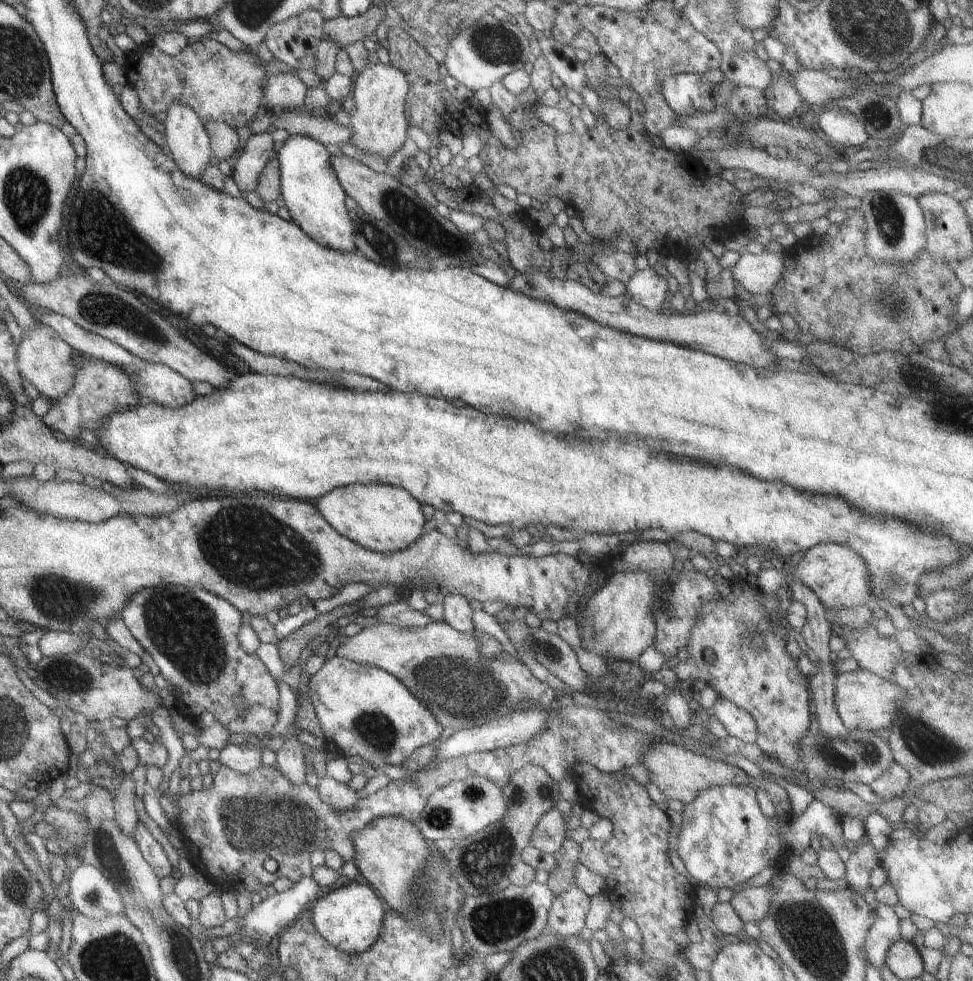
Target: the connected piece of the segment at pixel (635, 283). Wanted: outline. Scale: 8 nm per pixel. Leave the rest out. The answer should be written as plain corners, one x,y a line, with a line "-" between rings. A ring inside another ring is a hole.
651,267
637,270
628,282
623,283
626,297
650,310
663,308
665,299
670,294
667,279

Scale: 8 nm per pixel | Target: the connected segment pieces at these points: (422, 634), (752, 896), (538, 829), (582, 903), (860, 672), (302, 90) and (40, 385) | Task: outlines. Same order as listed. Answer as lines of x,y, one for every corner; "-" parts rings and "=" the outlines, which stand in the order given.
441,621
432,622
428,626
416,626
416,628
402,628
391,624
377,622
360,630
358,634
348,635
342,642
334,642
332,638
326,645
327,655
340,656
346,660
366,663
376,668
381,668
393,674
430,712
444,728
452,728
454,731
461,728
470,728
474,724
484,724
490,720
500,720
516,713
520,702
540,702
542,706
550,708
559,699
554,688
542,682
532,674
531,670
508,652
502,650
500,658
482,660
478,656
478,638
472,636
472,629
466,632
458,632
452,626
=
768,883
766,886
747,887
733,894
730,905
743,922
759,924
768,914
769,904
774,890
=
554,808
545,812
536,823
529,845
546,853
558,853
562,842
566,840
566,820
564,813
=
576,884
562,892
551,904
548,922
543,932
554,932
562,938
577,936
585,927
590,899
=
860,668
850,672
838,672
836,680
834,680
836,714
848,730
879,732
882,728
890,727
896,718
896,710
900,708
902,700
906,700
906,698
908,698
906,690
902,690
894,682
884,680
878,674
=
281,72
269,77
261,100
261,112
278,108
293,110
303,108
307,86
292,72
=
38,324
22,333
18,342
16,358
20,374
38,390
40,396
56,402
64,394
70,394
74,386
77,366
72,351
73,348
55,330

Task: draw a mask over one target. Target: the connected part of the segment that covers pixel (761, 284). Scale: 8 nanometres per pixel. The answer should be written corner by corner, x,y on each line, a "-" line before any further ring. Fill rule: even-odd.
764,252
752,255
744,253
731,266
733,281
751,296
764,297
770,293
784,272
785,263
781,253

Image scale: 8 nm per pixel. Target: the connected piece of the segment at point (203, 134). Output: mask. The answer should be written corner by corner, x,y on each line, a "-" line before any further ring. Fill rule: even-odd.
174,100
168,106
168,110
164,114
163,124
163,134
166,137
166,144
168,144
166,148
168,149
168,154
172,156
172,160
176,162
178,170
182,170
182,174
186,174
186,178
198,178
198,180
201,180
202,173
206,170
206,166
210,166
212,157
205,124
200,122
198,114
190,106
186,106
186,104
178,102
178,100

